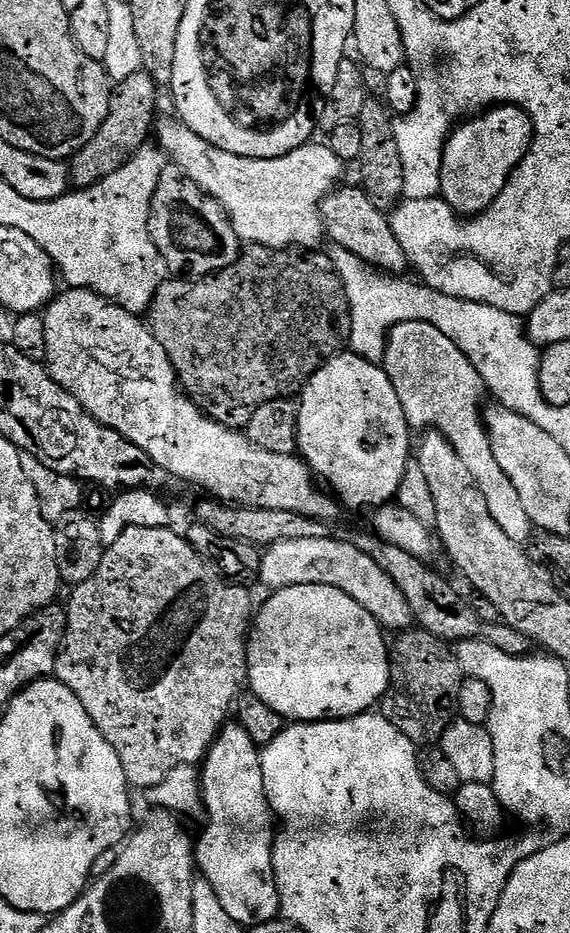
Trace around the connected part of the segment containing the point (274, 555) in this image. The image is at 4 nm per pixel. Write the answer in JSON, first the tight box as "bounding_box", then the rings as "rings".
{"bounding_box":[259,538,414,630],"rings":[[[294,538],[293,541],[279,541],[260,557],[259,583],[262,582],[268,590],[279,590],[290,586],[330,586],[342,590],[358,606],[362,606],[369,614],[379,622],[381,629],[396,628],[395,630],[408,630],[413,627],[414,619],[410,608],[410,603],[406,600],[406,594],[394,584],[390,574],[382,570],[381,566],[372,558],[362,552],[353,542],[339,538]]]}

